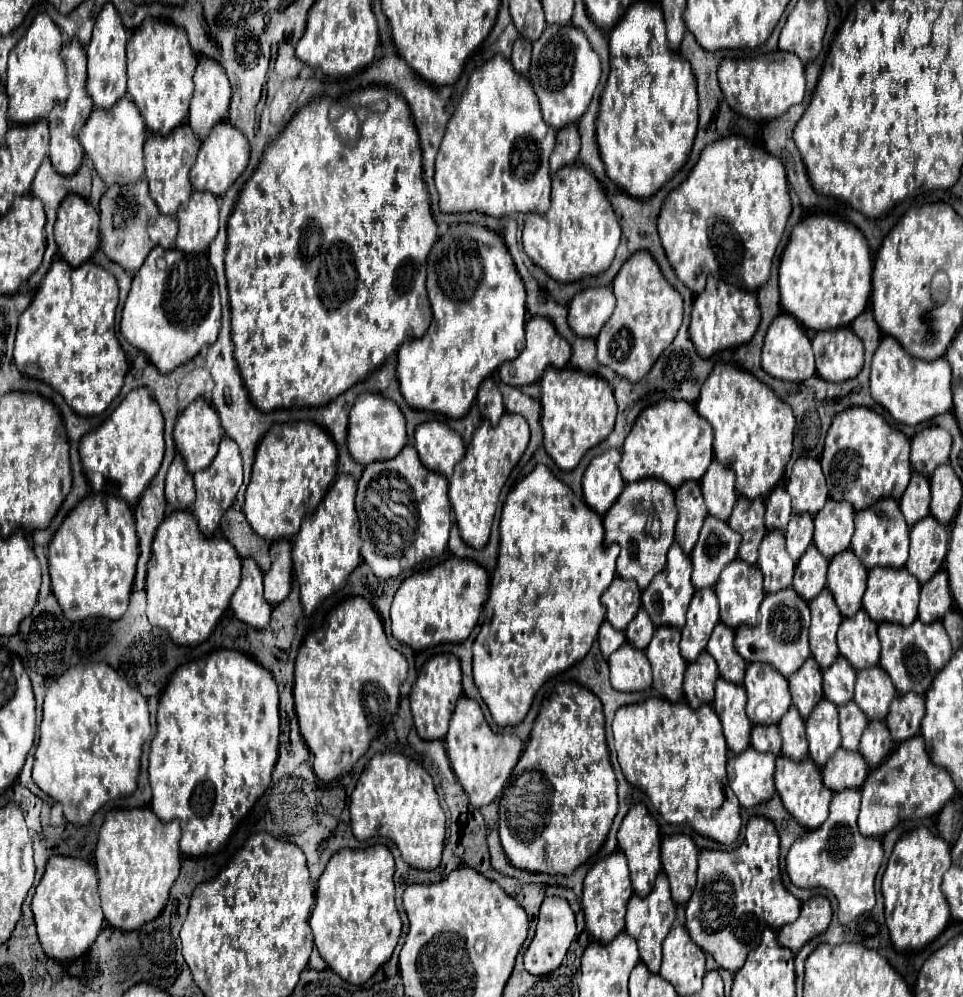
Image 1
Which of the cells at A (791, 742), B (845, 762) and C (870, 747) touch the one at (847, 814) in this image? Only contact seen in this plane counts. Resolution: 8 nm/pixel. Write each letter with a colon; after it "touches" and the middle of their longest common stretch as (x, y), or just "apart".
A: apart
B: touches (847, 789)
C: apart

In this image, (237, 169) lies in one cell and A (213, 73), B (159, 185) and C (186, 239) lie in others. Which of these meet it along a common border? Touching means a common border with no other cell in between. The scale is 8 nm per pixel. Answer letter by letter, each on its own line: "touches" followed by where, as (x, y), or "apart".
A: touches (212, 128)
B: touches (191, 167)
C: touches (206, 191)

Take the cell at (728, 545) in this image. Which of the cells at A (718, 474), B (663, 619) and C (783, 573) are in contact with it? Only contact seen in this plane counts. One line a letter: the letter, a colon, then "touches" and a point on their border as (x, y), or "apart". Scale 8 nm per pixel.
A: touches (717, 518)
B: touches (691, 572)
C: apart

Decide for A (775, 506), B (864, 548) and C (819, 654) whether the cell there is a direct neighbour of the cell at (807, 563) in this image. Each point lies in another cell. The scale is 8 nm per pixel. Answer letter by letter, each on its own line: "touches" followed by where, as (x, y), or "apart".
A: apart
B: apart
C: touches (816, 596)

